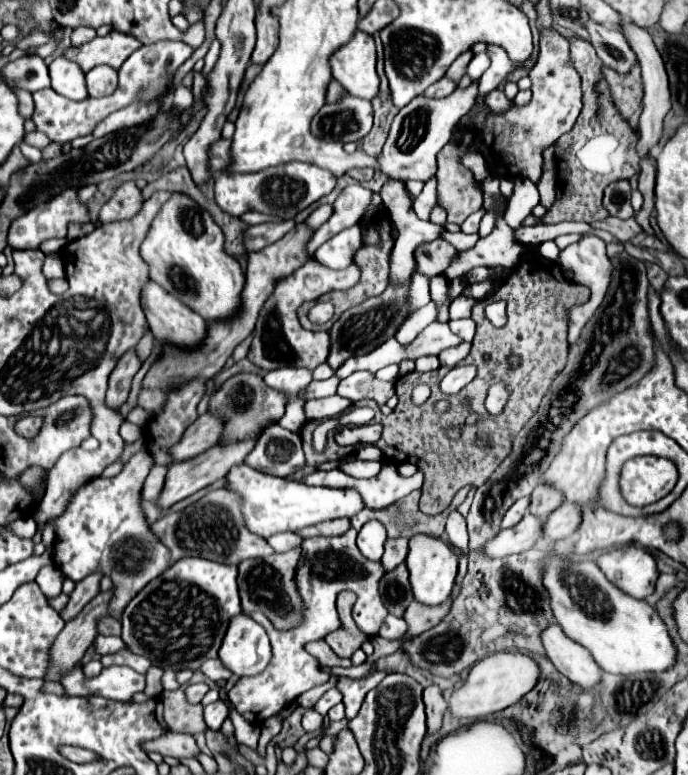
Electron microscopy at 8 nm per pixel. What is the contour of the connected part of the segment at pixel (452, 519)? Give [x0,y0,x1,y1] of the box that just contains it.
[445,511,467,553]

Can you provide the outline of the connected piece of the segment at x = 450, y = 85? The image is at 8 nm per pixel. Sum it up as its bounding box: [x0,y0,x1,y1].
[425,77,455,99]

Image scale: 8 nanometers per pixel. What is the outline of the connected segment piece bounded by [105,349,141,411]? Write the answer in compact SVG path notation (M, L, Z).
M129 349L117 363L117 367L113 369L111 377L109 377L109 389L107 389L107 397L105 397L105 405L113 411L119 411L121 405L127 401L129 391L131 391L131 381L135 377L135 373L139 371L141 361L135 355L135 349Z

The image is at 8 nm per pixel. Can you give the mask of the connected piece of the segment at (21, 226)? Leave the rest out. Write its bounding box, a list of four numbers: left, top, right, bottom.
[9,189,89,249]

